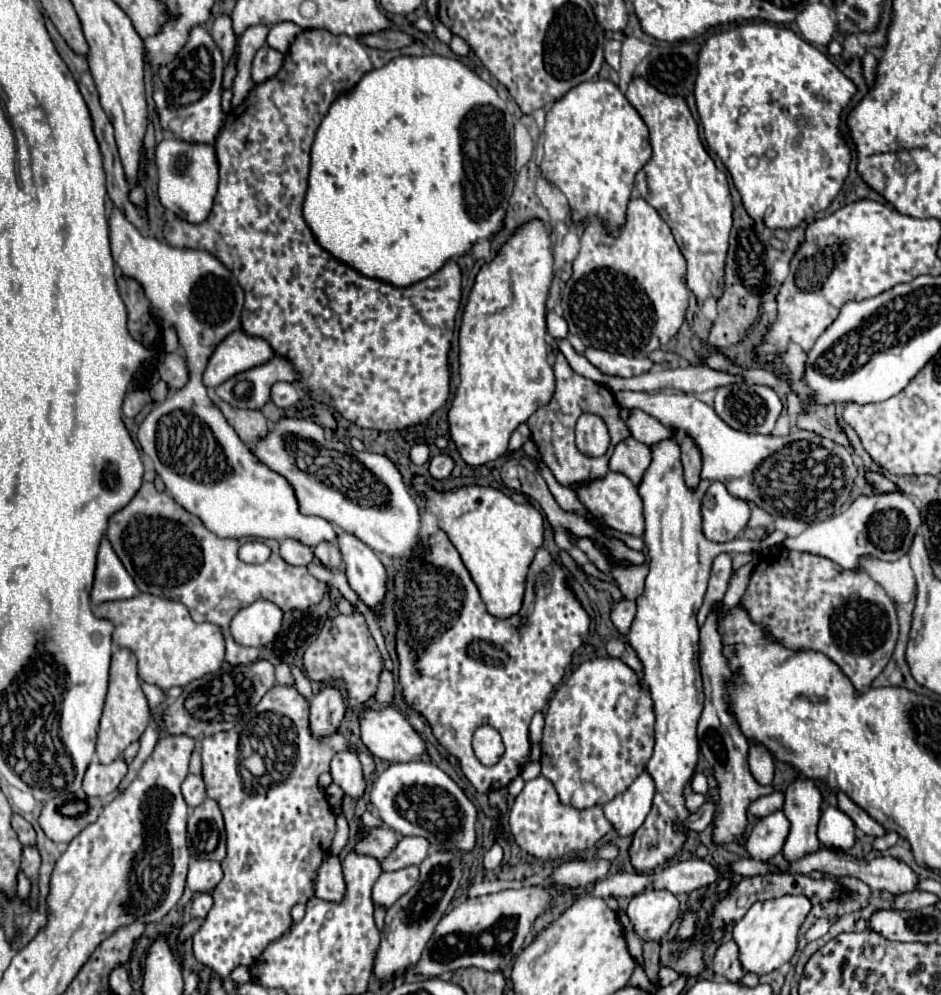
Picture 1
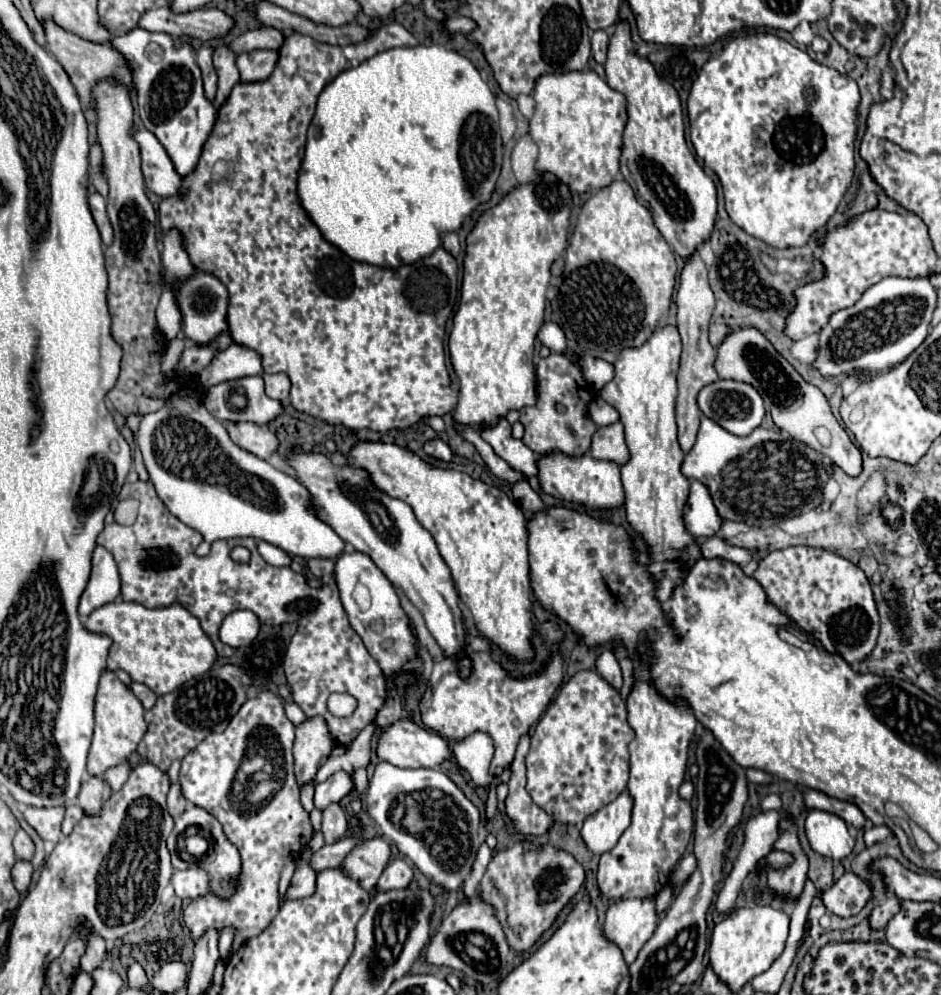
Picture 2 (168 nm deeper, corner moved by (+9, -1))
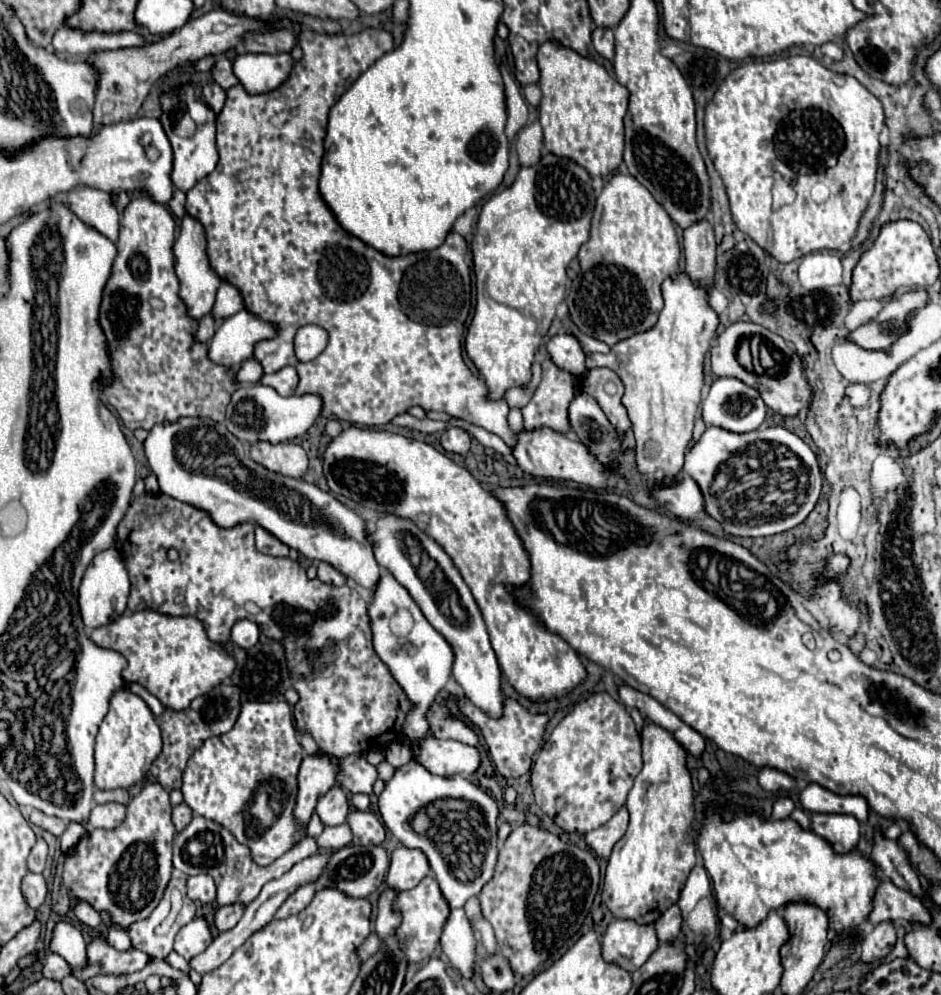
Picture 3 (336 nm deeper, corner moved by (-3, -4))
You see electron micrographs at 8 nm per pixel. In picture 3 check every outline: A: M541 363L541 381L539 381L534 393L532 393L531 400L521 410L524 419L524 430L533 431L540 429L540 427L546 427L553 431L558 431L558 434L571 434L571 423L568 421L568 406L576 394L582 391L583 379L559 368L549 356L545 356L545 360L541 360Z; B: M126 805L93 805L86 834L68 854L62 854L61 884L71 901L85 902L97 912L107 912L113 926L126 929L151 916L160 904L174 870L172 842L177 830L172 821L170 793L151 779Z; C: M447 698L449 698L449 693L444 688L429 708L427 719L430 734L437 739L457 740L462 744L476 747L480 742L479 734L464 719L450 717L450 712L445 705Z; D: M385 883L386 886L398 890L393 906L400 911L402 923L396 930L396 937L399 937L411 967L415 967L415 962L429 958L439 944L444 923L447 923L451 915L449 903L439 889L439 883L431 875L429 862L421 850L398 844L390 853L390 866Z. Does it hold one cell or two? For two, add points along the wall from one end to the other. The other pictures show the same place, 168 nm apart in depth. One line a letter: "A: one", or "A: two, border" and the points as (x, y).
A: one
B: two, border (126, 805), (125, 815), (118, 825), (110, 829), (100, 827), (87, 828)
C: one
D: two, border (430, 874), (425, 875), (412, 888), (398, 892)

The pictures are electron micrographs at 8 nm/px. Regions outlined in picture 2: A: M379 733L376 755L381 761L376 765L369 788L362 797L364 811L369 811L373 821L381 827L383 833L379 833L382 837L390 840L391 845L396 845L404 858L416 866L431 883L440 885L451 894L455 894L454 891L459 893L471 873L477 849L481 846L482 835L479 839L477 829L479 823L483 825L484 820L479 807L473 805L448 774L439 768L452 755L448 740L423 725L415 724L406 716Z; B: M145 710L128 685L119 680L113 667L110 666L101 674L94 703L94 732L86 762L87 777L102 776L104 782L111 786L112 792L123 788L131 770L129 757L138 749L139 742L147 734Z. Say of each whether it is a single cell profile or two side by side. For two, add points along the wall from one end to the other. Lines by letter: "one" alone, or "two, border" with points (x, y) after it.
A: two, border (381, 760), (386, 760), (396, 766), (409, 768), (438, 767)
B: two, border (127, 761), (125, 760), (111, 766), (101, 775)

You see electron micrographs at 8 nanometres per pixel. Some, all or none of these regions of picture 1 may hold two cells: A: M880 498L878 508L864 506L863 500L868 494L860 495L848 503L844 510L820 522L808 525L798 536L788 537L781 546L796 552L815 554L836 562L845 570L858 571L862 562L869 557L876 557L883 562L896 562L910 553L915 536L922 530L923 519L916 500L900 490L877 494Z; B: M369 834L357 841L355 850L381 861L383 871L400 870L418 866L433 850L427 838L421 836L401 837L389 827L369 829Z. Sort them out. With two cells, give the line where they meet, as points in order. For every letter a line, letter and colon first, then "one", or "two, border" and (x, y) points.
A: one
B: two, border (401, 837), (394, 850), (387, 857), (380, 860)

